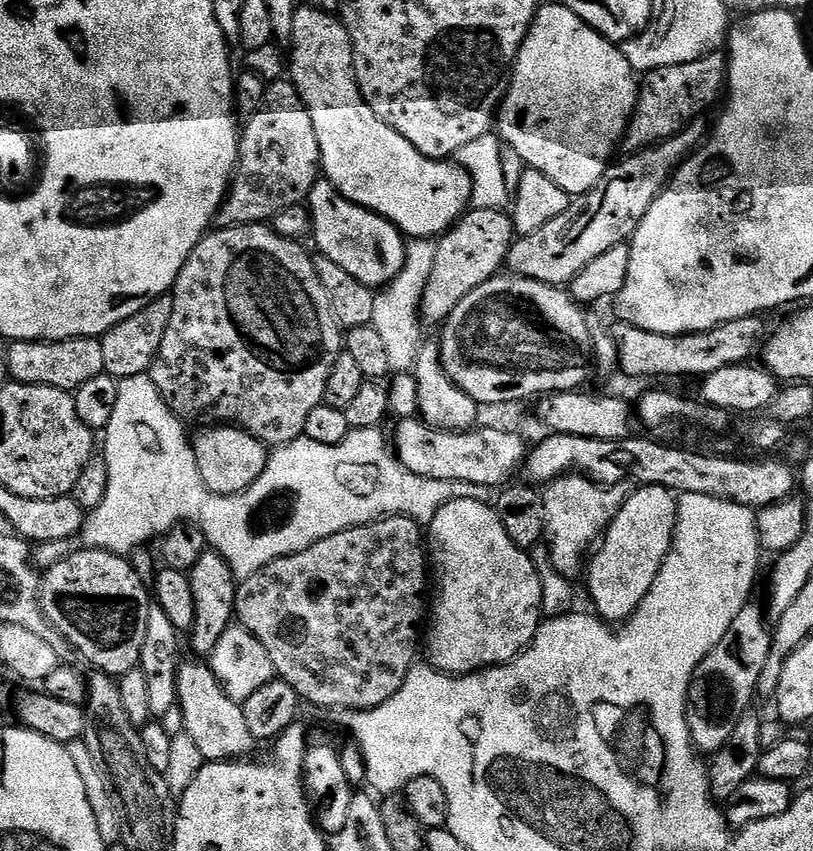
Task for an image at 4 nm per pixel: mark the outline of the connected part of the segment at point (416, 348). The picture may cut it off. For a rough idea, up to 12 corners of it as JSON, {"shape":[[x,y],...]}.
{"shape":[[437,241],[407,245],[404,268],[376,292],[371,326],[389,373],[408,374],[420,353],[420,303]]}

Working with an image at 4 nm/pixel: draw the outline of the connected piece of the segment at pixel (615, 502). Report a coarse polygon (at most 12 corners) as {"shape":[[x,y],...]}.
{"shape":[[579,474],[543,489],[546,547],[558,571],[586,557],[632,497],[631,480]]}

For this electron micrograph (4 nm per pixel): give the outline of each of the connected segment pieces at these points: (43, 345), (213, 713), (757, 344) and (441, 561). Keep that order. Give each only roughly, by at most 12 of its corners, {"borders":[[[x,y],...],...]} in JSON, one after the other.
{"borders":[[[94,336],[14,340],[8,375],[18,384],[76,393],[105,375]],[[181,663],[184,731],[208,762],[248,758],[258,741],[211,667]],[[763,315],[705,332],[621,323],[628,376],[697,376],[747,364],[770,335]],[[451,500],[426,528],[426,656],[510,664],[542,582],[495,507]]]}

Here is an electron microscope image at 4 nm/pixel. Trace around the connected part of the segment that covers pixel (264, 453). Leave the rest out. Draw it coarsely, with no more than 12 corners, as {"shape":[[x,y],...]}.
{"shape":[[235,426],[192,440],[209,492],[233,496],[263,474],[270,452]]}

